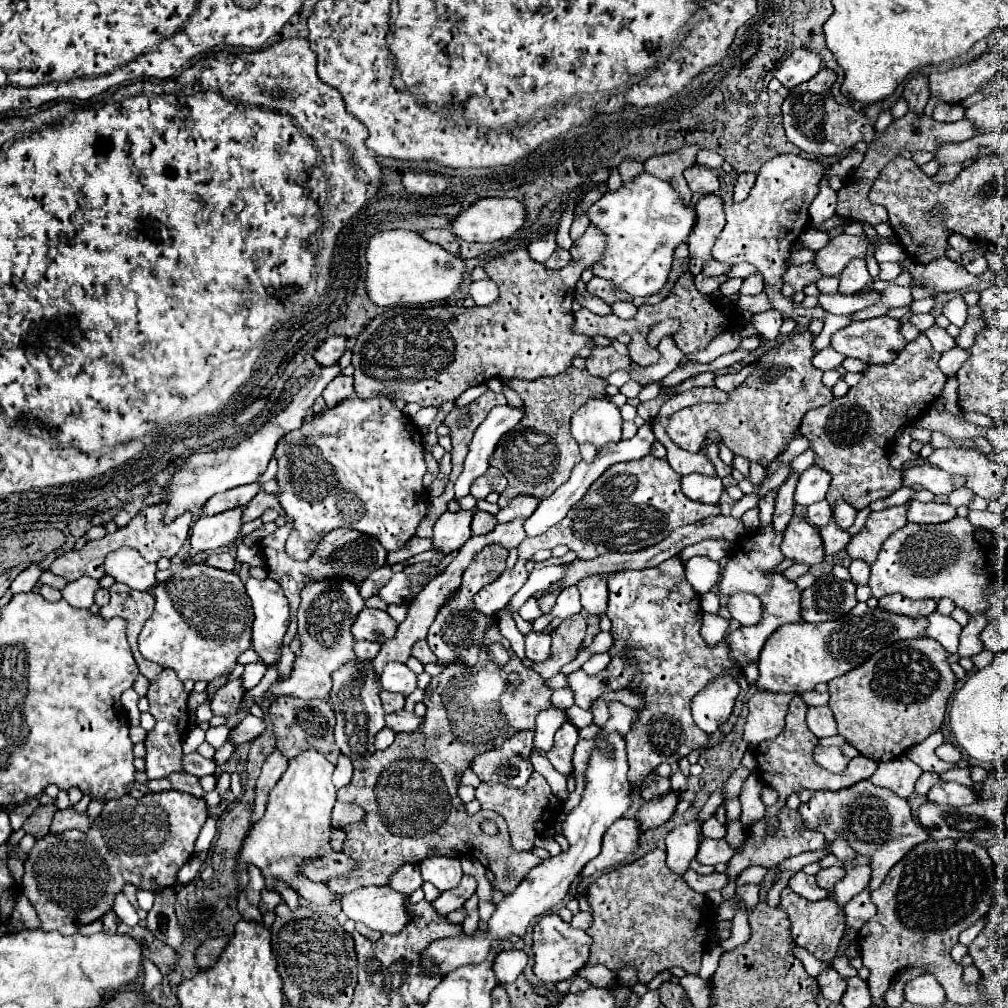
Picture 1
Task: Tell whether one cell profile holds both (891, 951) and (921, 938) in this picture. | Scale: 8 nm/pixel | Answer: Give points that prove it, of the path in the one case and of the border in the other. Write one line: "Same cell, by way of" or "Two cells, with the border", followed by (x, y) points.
Same cell, by way of (899, 949)

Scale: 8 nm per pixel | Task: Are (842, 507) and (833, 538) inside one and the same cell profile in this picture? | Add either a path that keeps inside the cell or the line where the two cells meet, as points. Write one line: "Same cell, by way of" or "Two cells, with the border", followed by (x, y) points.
Two cells, with the border (833, 515), (835, 516), (838, 526), (840, 526), (840, 528), (846, 529)

